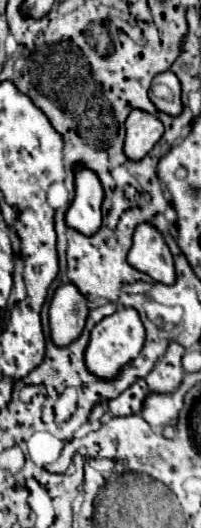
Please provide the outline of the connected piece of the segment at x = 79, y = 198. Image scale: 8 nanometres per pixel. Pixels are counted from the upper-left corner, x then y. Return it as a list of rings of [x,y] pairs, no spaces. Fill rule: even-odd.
[[[87,168],[77,172],[75,186],[77,194],[69,210],[65,212],[65,224],[85,236],[93,236],[101,226],[103,186]]]

